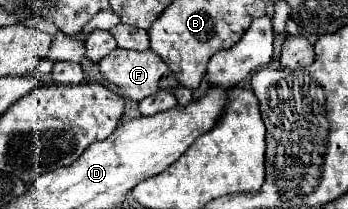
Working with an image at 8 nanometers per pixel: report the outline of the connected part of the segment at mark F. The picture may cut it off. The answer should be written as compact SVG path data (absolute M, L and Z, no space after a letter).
M115 48L111 54L107 54L101 62L99 62L101 74L105 80L109 80L111 84L115 84L121 92L125 92L131 100L143 100L151 94L155 94L157 90L169 90L175 93L175 97L179 106L187 106L193 100L193 91L187 89L173 76L173 72L169 70L169 66L165 66L165 62L153 54L153 50L145 50L145 52L135 52L135 50L123 50L123 48Z

